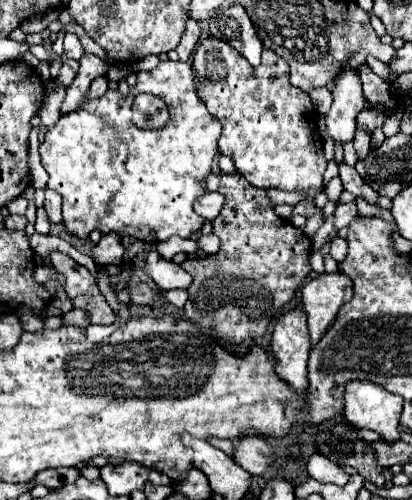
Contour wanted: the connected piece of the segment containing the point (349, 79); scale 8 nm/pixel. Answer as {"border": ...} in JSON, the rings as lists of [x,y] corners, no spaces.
{"border":[[[344,69],[340,77],[334,81],[334,103],[324,117],[326,133],[332,141],[344,145],[354,139],[356,131],[356,115],[364,109],[364,93],[360,77],[354,75],[354,69]]]}

